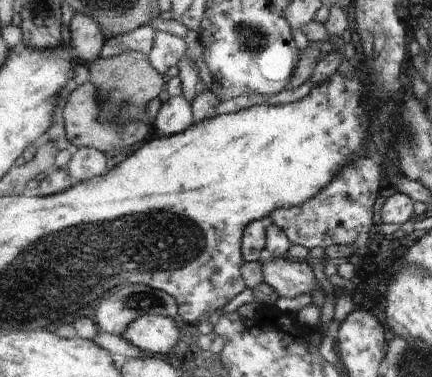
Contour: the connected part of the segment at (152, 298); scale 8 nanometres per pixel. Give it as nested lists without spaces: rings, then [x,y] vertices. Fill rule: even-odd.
[[[128,284],[112,288],[106,291],[99,301],[100,303],[96,303],[95,307],[95,322],[101,331],[112,333],[112,335],[122,336],[130,323],[142,315],[154,314],[162,317],[178,315],[178,307],[170,295],[144,284]]]

